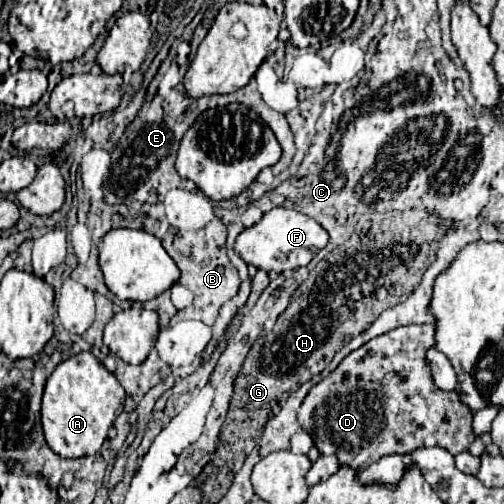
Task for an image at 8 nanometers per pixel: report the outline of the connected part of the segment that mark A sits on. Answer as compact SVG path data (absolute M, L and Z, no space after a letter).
M80 352L56 366L42 398L42 428L48 446L62 458L96 454L124 408L124 388L92 352Z

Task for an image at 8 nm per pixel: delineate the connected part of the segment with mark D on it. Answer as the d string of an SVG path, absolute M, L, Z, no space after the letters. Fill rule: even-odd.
M410 324L390 330L390 334L382 334L348 354L328 378L308 392L298 410L298 422L312 436L320 454L336 454L340 464L364 470L382 456L408 454L418 448L440 446L454 456L470 448L476 438L472 432L472 414L462 406L456 392L444 392L432 380L426 352L436 344L434 334L434 324Z

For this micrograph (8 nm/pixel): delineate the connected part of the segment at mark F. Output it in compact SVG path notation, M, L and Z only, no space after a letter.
M272 208L262 216L258 224L252 228L246 228L234 244L234 250L242 256L246 264L252 264L266 272L284 272L284 270L296 270L302 266L308 266L310 260L316 256L318 250L322 250L328 244L328 232L310 216L288 210L288 208Z

